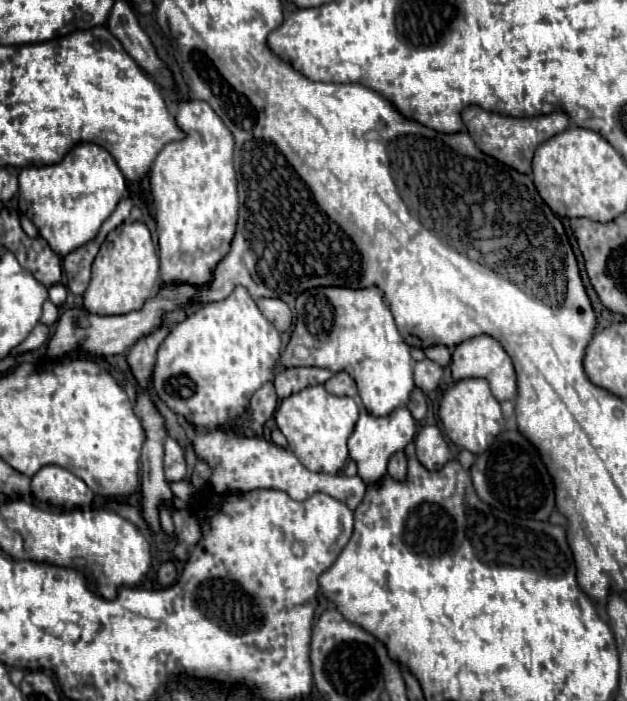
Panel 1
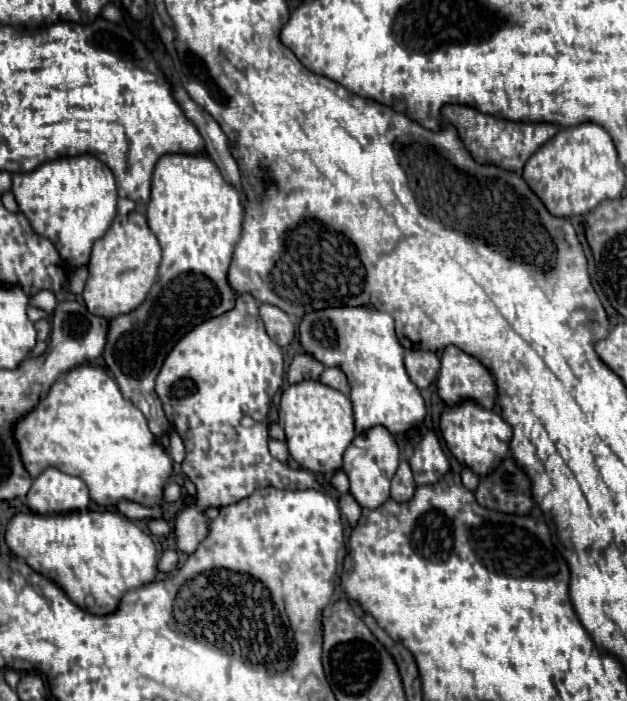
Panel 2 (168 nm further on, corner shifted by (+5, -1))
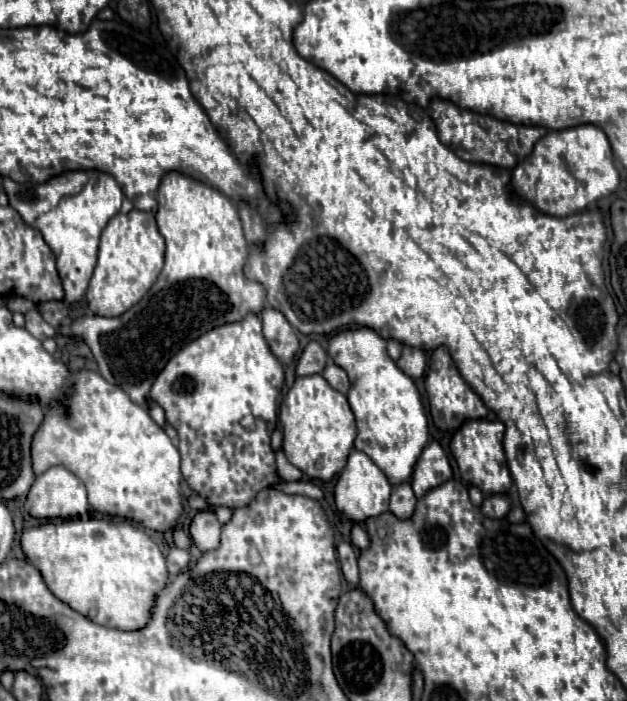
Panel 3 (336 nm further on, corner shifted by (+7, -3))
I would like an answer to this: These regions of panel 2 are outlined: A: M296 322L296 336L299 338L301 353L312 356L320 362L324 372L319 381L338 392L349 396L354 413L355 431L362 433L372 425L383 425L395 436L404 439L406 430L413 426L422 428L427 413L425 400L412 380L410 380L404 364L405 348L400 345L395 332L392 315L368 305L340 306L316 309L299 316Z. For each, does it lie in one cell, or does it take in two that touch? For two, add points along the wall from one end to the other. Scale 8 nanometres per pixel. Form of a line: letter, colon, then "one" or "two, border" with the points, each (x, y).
A: two, border (325, 367), (335, 366), (345, 375), (350, 387), (349, 395)

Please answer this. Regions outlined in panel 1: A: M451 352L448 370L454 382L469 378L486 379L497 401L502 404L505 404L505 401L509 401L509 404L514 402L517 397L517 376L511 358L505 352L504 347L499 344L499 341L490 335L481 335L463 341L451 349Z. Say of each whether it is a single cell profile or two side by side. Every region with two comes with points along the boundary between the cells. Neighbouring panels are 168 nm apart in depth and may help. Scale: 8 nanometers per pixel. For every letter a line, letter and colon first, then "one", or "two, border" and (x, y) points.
A: one

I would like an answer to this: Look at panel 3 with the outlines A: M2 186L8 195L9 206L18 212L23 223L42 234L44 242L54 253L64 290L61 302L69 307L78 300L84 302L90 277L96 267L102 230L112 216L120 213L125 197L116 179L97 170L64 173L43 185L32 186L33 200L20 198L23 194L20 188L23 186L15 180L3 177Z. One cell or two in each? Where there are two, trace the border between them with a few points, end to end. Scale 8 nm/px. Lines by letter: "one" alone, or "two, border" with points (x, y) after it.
A: one

